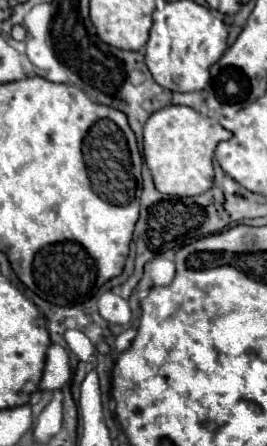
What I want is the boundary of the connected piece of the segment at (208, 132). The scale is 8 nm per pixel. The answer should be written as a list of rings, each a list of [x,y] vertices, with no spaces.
[[[166,106],[150,114],[144,124],[144,160],[158,192],[170,196],[198,196],[210,190],[214,182],[212,156],[215,156],[218,142],[228,140],[232,134],[208,112],[210,110],[202,115],[188,106]]]

